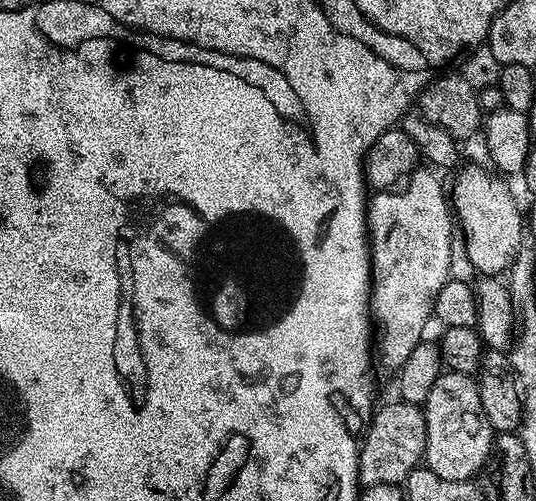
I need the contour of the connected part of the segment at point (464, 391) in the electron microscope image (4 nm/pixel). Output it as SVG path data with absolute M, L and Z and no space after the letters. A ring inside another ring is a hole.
M444 370L421 406L427 434L425 466L445 481L474 480L486 468L493 450L493 428L481 409L478 382L460 371Z

